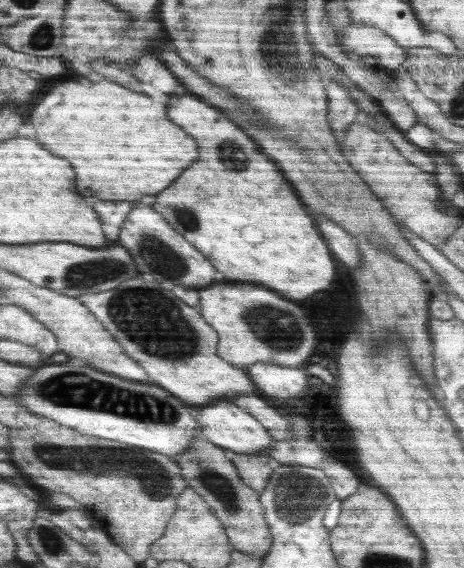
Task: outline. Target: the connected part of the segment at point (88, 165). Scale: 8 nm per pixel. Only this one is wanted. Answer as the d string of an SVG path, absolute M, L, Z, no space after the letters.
M75 78L77 80L59 82L51 90L47 90L39 104L33 108L29 122L33 122L37 140L43 142L47 150L55 150L55 154L59 154L61 158L75 162L75 170L79 170L79 194L99 200L131 202L141 196L165 190L193 160L197 160L195 140L167 120L166 103L153 102L145 94L135 94L125 86L106 79L101 82L86 82Z

